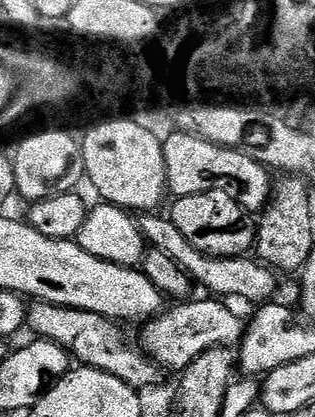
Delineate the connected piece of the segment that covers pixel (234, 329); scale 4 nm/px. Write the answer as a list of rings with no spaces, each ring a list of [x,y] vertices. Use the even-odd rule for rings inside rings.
[[[218,298],[206,299],[210,300],[191,299],[189,302],[175,303],[175,308],[167,307],[153,319],[145,321],[143,328],[146,329],[142,332],[140,347],[159,368],[184,370],[196,358],[200,358],[200,354],[213,348],[234,346],[241,341],[244,320],[226,305],[229,303]]]

